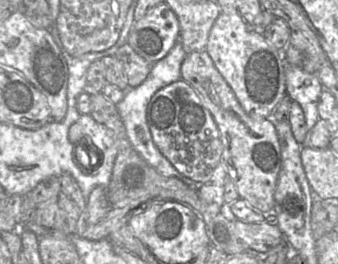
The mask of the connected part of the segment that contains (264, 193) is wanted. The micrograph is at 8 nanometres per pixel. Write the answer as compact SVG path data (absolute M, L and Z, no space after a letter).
M206 51L185 56L181 65L181 80L196 90L216 122L223 145L222 163L239 197L262 213L272 210L281 167L280 144L274 122L271 118L253 118L244 111Z

